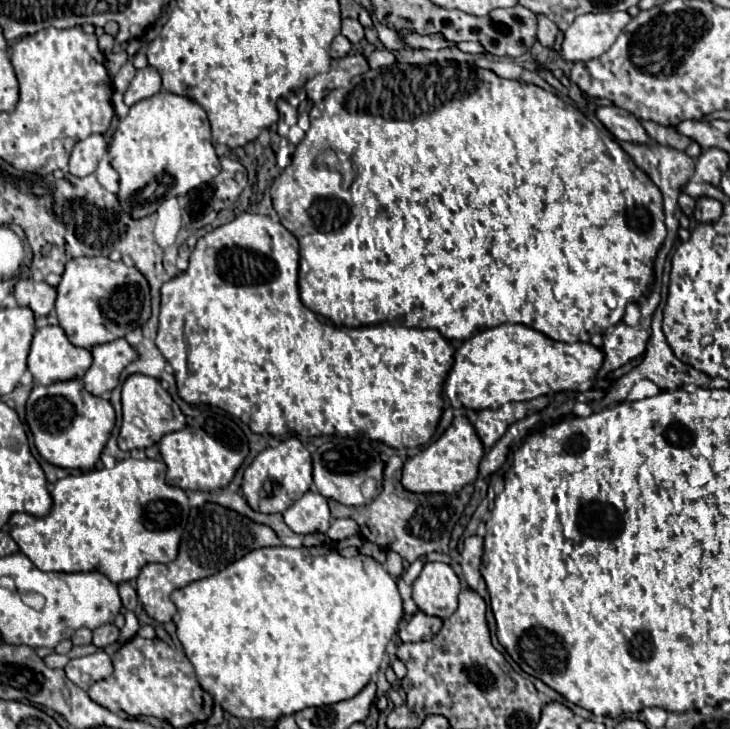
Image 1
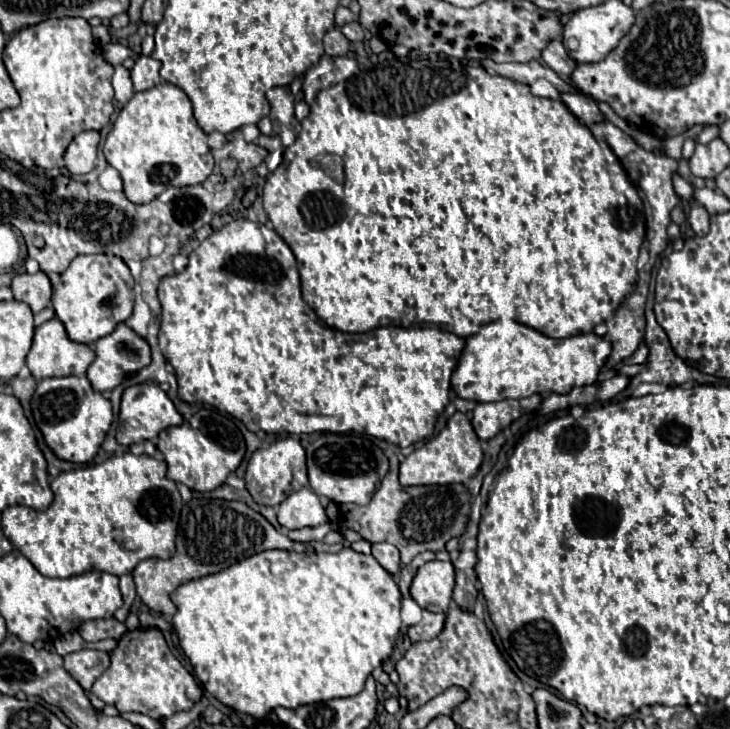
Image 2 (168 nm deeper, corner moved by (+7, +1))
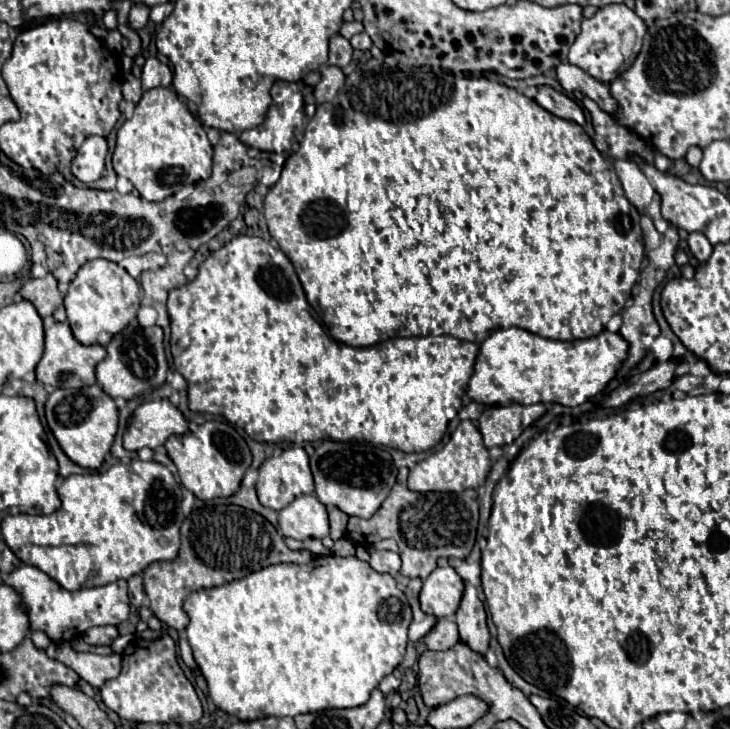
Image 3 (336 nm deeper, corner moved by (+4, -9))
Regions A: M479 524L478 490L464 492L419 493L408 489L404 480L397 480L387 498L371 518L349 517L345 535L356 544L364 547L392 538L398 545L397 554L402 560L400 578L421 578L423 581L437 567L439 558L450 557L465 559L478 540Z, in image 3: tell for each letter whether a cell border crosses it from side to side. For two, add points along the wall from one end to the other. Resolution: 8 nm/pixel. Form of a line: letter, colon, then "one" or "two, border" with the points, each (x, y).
A: one

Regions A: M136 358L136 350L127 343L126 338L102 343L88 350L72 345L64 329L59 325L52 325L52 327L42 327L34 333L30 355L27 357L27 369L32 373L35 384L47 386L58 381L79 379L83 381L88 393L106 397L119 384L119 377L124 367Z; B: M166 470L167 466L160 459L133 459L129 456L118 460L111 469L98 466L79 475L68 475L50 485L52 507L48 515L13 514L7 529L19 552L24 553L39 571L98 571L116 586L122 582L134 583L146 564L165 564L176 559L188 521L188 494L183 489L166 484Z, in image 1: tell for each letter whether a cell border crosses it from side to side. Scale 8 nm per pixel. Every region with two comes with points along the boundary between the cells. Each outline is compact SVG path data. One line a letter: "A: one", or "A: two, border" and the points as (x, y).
A: two, border (91, 350), (91, 363), (81, 379)
B: one

